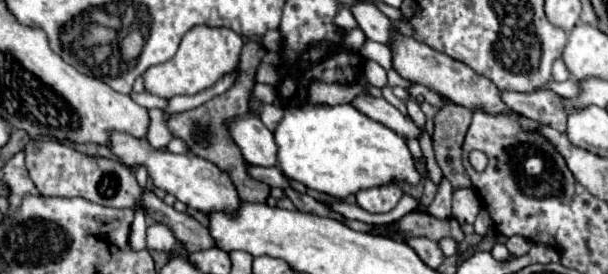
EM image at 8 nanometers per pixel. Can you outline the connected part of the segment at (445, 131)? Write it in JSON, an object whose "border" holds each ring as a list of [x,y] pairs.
{"border":[[[443,97],[443,107],[433,117],[433,151],[435,161],[453,187],[473,187],[461,163],[461,145],[471,123],[471,111]]]}

